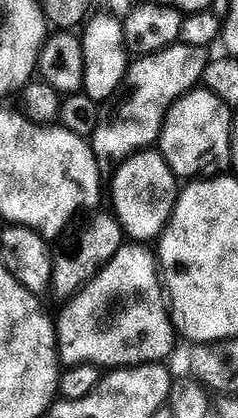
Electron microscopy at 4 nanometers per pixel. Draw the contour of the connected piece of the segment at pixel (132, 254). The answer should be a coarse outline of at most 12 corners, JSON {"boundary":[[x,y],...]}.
{"boundary":[[125,244],[60,312],[64,367],[170,359],[161,267]]}

